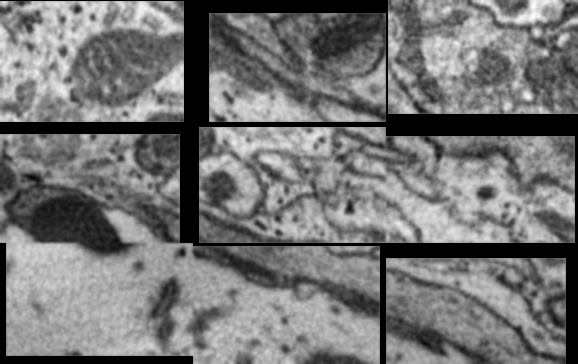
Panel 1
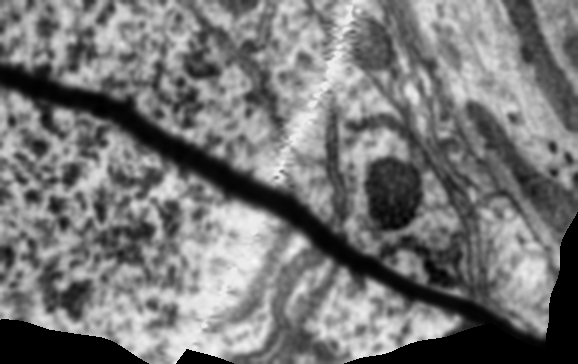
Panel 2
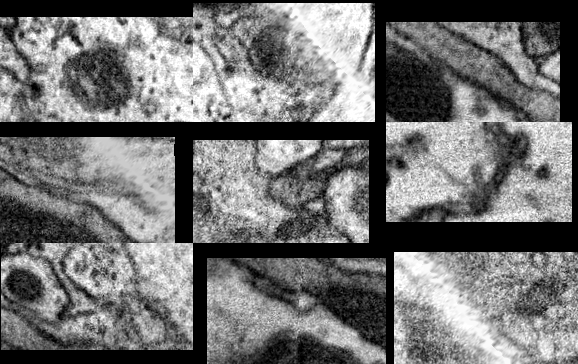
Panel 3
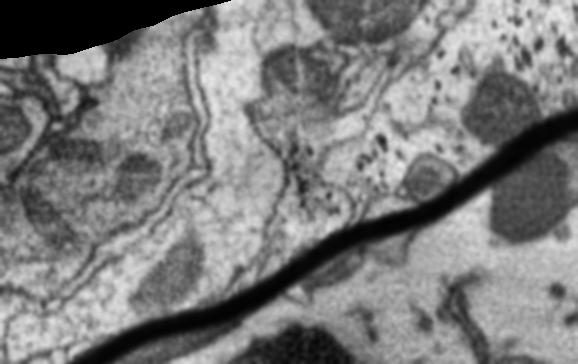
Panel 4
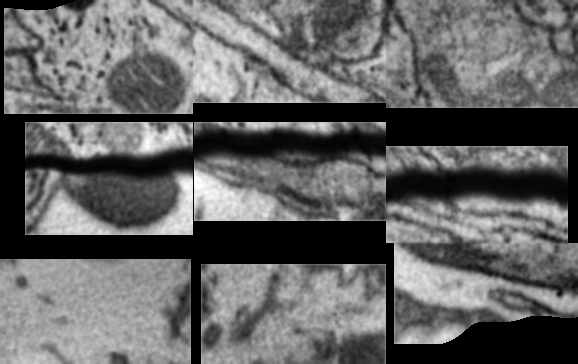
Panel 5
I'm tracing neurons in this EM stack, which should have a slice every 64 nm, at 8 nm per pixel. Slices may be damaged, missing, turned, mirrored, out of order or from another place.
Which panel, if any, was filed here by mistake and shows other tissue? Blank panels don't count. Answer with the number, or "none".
2

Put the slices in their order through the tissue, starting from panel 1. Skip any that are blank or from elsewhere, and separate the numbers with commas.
1, 5, 4, 3

